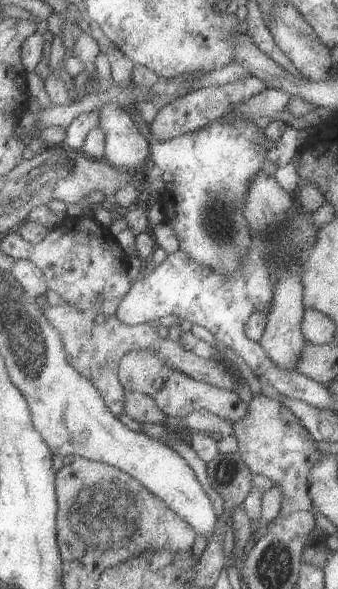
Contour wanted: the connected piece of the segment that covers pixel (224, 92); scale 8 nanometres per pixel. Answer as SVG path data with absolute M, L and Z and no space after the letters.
M252 75L224 86L207 86L202 88L202 90L189 92L181 98L174 99L174 102L170 102L170 104L158 107L159 111L149 124L150 134L158 142L164 142L168 139L182 136L182 134L194 132L204 128L216 118L224 117L230 110L234 110L234 106L238 106L242 100L248 100L250 96L256 96L258 92L266 88L268 88L266 82L262 82L256 75Z

